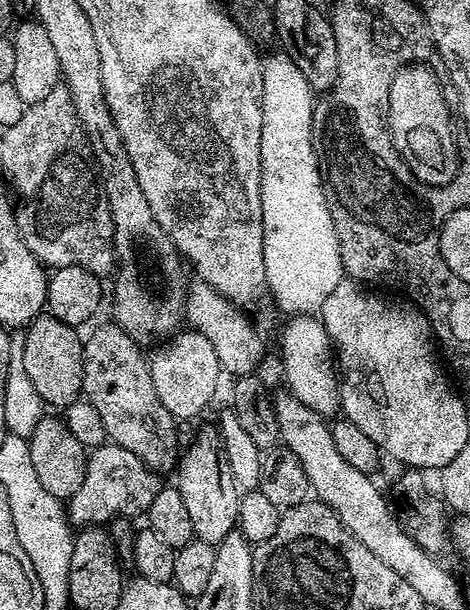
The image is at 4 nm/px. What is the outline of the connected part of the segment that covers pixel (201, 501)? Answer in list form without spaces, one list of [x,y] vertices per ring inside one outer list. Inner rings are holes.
[[[198,428],[195,441],[180,454],[175,475],[175,488],[183,495],[183,503],[187,503],[187,511],[191,515],[194,538],[214,547],[220,545],[228,533],[237,529],[237,512],[241,502],[241,493],[231,475],[231,467],[227,467],[220,428]]]

